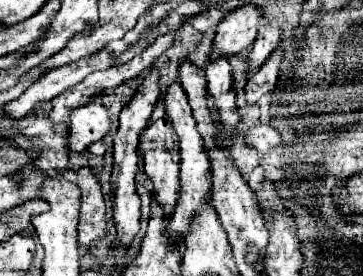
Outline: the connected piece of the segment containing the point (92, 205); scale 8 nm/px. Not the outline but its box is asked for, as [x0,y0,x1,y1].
[77,166,105,250]

